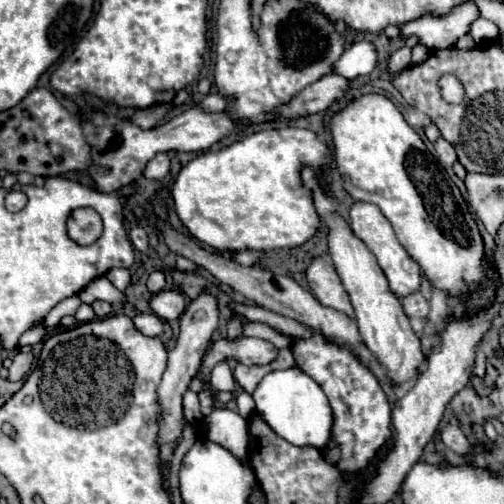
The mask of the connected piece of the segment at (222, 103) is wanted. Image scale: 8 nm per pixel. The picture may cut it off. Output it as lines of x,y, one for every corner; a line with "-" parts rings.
210,91
210,93
198,103
198,107
200,107
202,111
206,111
206,113
218,113
218,111
226,109
226,105
228,105
228,101
226,101
224,97
220,97
218,91

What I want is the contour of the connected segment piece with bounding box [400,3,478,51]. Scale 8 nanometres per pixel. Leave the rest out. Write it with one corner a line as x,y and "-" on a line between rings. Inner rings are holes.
464,3
456,7
446,17
420,17
416,21
400,25
400,37
416,37
420,45
428,49
448,49
452,47
462,35
468,33
470,23
478,17
478,9
474,3

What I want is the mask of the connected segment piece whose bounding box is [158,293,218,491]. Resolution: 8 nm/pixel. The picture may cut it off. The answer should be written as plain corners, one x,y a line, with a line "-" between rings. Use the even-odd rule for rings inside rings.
202,293
198,299
194,299
188,309
184,311
184,315
180,317
180,341
176,343
176,347
168,353
168,367
162,375
162,381
158,385
158,405
162,409
160,417
158,417
158,459
160,459
160,475
162,475
162,487
168,491
170,489
170,463
172,463
172,455
174,455
174,447
178,443
178,439
182,437
182,431
186,427
186,417
182,411
182,395
186,393
190,379
196,377
198,367
202,363
202,355
208,349
210,341
212,341
212,333
218,327
218,303
212,295

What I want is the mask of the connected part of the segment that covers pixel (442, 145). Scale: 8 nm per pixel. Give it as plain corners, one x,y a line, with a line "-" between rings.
440,137
440,139
434,143
434,147
436,147
436,157
438,157
440,165
448,167
448,165
452,165
452,163
456,161
456,151
454,151
454,147
452,147
446,139

